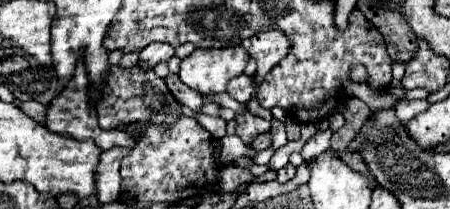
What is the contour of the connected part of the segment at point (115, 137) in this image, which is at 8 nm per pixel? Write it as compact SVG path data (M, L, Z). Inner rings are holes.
M83 64L77 66L75 70L75 78L63 88L63 92L49 104L47 108L47 128L51 132L57 132L57 134L67 134L75 140L95 140L99 144L101 150L109 150L109 148L115 148L115 146L127 146L127 148L133 148L135 146L135 138L129 136L127 132L121 132L121 130L103 130L97 126L95 118L93 118L93 108L89 106L87 102L87 72L83 68Z

